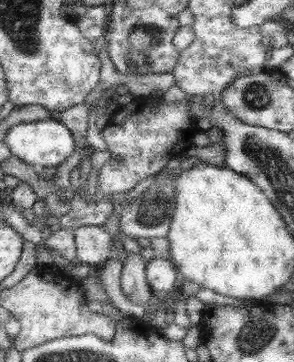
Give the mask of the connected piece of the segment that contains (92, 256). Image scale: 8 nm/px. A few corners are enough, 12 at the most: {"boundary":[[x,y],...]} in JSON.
{"boundary":[[102,226],[73,231],[75,262],[99,268],[113,256]]}

